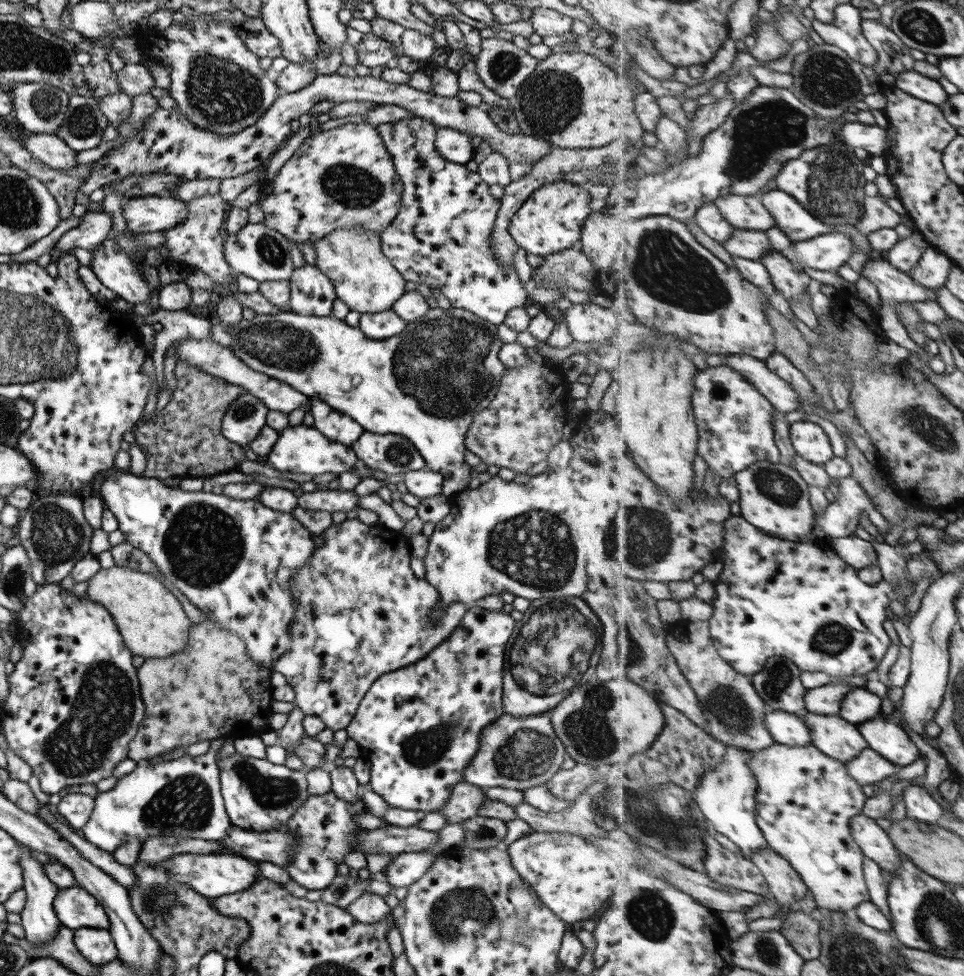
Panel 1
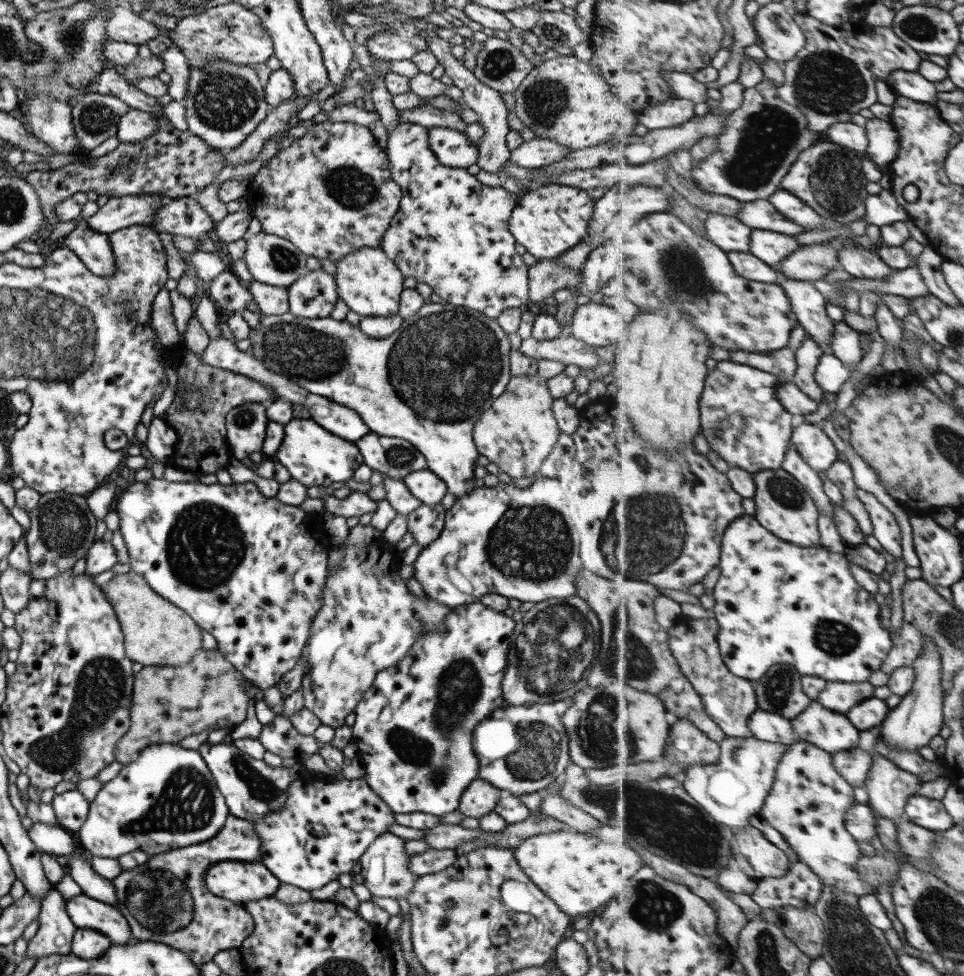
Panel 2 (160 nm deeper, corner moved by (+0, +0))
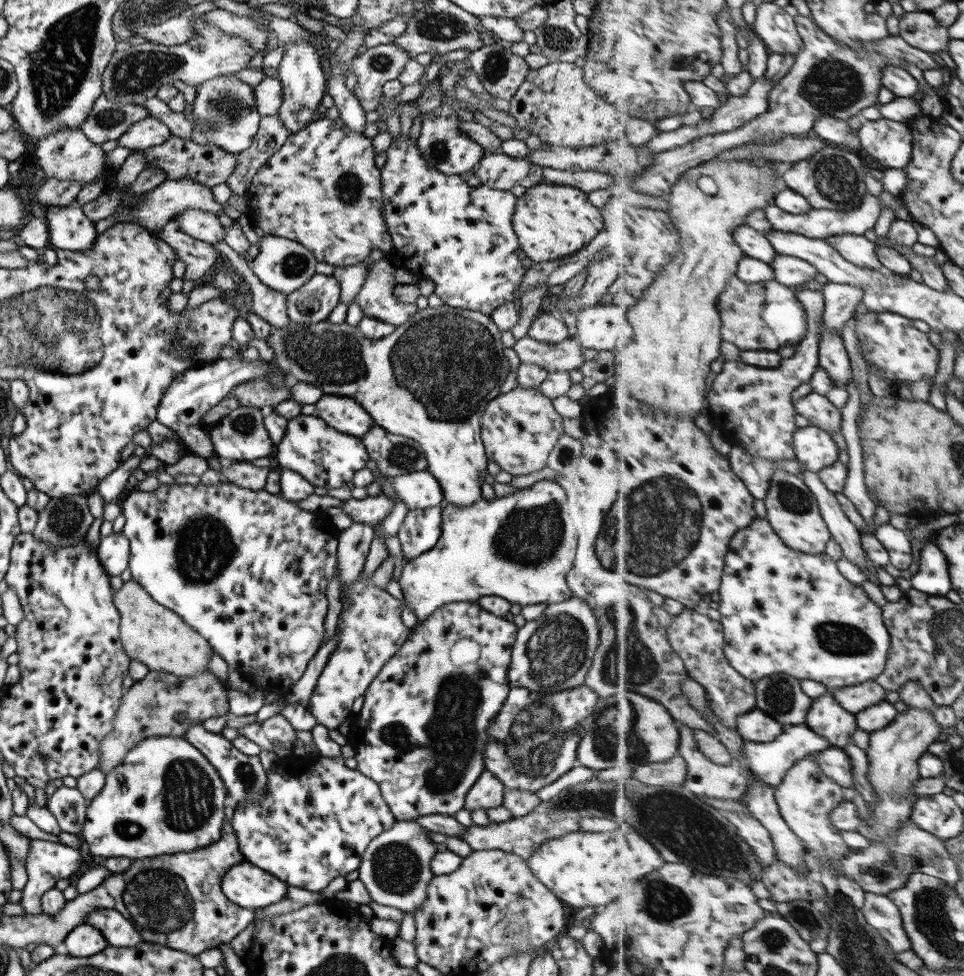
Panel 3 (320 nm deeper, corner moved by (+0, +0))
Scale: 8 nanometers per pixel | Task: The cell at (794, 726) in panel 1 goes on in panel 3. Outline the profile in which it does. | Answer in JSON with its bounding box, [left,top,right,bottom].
[737,708,786,742]

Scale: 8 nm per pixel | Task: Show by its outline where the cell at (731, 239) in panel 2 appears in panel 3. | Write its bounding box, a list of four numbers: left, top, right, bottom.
[734,224,778,264]

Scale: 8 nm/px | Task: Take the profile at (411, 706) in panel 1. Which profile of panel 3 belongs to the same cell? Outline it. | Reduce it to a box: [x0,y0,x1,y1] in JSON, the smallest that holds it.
[349,601,516,821]

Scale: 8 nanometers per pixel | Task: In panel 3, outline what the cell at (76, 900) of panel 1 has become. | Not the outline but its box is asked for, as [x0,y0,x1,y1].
[85,908,142,948]

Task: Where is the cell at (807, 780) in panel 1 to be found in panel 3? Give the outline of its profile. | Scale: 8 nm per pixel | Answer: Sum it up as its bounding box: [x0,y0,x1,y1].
[776,752,853,859]

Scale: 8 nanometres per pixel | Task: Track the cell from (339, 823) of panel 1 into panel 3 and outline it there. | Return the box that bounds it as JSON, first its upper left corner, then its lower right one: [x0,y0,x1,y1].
[230,755,396,892]

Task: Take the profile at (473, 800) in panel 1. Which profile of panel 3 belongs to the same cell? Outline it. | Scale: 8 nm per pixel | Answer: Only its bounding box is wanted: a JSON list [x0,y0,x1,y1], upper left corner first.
[463,769,504,812]

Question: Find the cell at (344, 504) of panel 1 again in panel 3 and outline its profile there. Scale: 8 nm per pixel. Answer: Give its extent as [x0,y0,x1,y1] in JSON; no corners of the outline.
[340,492,394,525]

